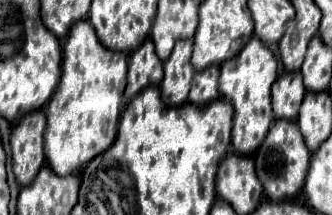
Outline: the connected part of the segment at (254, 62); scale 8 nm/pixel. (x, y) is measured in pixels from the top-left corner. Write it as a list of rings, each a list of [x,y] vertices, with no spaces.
[[[254,35],[244,49],[222,63],[220,67],[220,79],[218,89],[234,105],[234,129],[232,129],[232,145],[234,151],[240,155],[252,155],[256,147],[264,141],[264,135],[268,133],[268,127],[274,123],[272,115],[272,103],[270,103],[270,87],[276,79],[278,61],[274,53]]]

